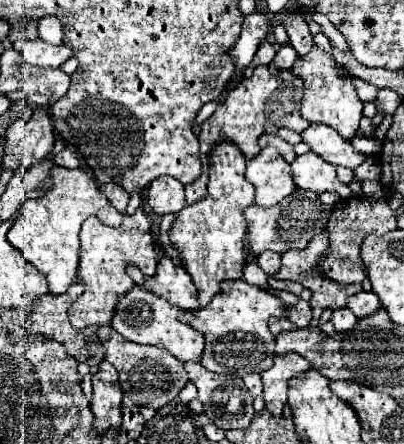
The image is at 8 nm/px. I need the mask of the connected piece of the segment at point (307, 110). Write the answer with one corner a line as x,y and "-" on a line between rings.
313,45
313,49
305,55
299,57
291,69
299,79
303,79
303,99
301,99
301,115
303,119
307,119
309,123
323,123
333,127
341,137
351,139
357,129
359,129
359,121
361,121
361,113
363,113
363,103
351,83
351,79
339,71
337,61
333,59
331,53
319,49
317,45

